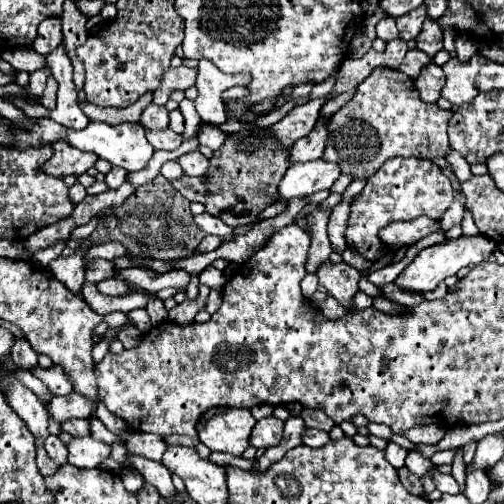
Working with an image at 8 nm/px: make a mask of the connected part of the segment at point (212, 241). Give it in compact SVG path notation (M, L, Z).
M207 235L197 247L195 254L202 254L205 252L211 252L218 248L222 244L223 240L219 236Z

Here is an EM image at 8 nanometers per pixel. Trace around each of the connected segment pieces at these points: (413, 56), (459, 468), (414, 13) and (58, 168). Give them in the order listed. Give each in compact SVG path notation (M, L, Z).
M413 48L413 50L409 50L407 52L407 56L405 56L405 60L403 60L403 64L397 68L397 70L401 70L405 76L409 76L409 78L417 78L417 74L421 74L421 70L425 68L425 66L429 66L429 62L433 62L433 58L431 56L427 56L425 52L421 52L421 50L417 50L417 48Z
M457 448L452 462L452 476L461 484L461 492L465 490L466 465L463 461L463 448Z
M423 4L423 6L419 6L417 10L411 10L409 14L405 14L405 16L401 16L401 18L397 18L399 36L401 36L405 42L413 40L413 38L421 32L421 26L423 26L425 18L427 18L425 4Z
M55 142L53 156L49 158L49 162L45 166L41 166L41 170L45 170L45 174L57 176L57 178L65 178L69 174L81 176L95 164L95 160L97 160L95 154L77 150L65 142Z

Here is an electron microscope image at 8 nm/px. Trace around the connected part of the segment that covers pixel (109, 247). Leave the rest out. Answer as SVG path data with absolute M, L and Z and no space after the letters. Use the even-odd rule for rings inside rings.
M105 242L105 244L97 244L89 250L89 254L85 256L85 260L93 260L93 258L107 258L107 260L115 260L119 256L127 256L125 248L119 242Z

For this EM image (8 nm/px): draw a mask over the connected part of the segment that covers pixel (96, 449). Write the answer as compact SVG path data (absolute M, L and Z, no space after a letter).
M85 436L85 438L73 438L67 444L67 450L69 450L69 464L77 468L97 468L97 464L101 464L109 456L111 446L91 436Z

